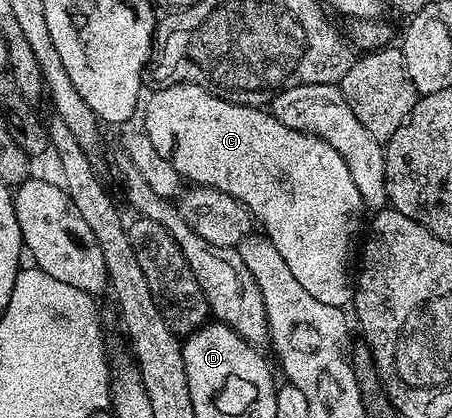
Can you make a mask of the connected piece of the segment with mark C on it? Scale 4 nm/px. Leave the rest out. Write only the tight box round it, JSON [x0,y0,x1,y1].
[143,83,363,308]

